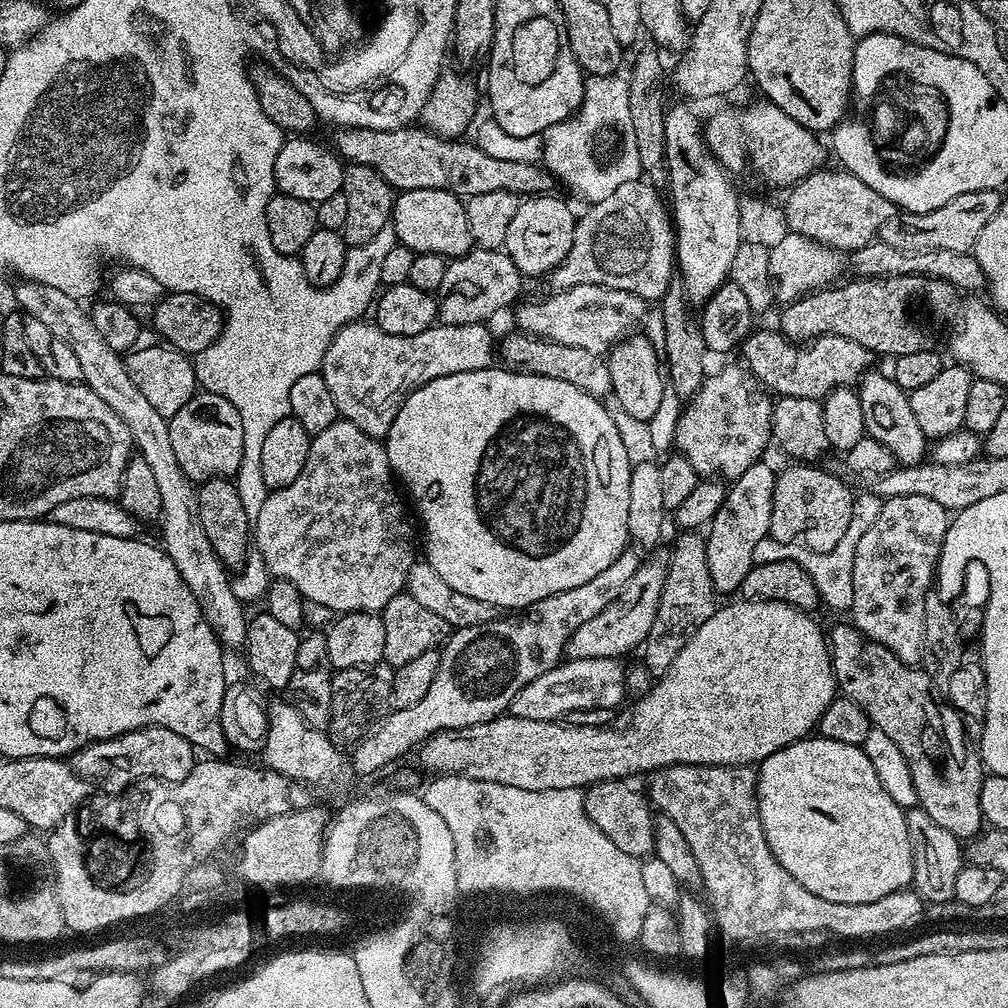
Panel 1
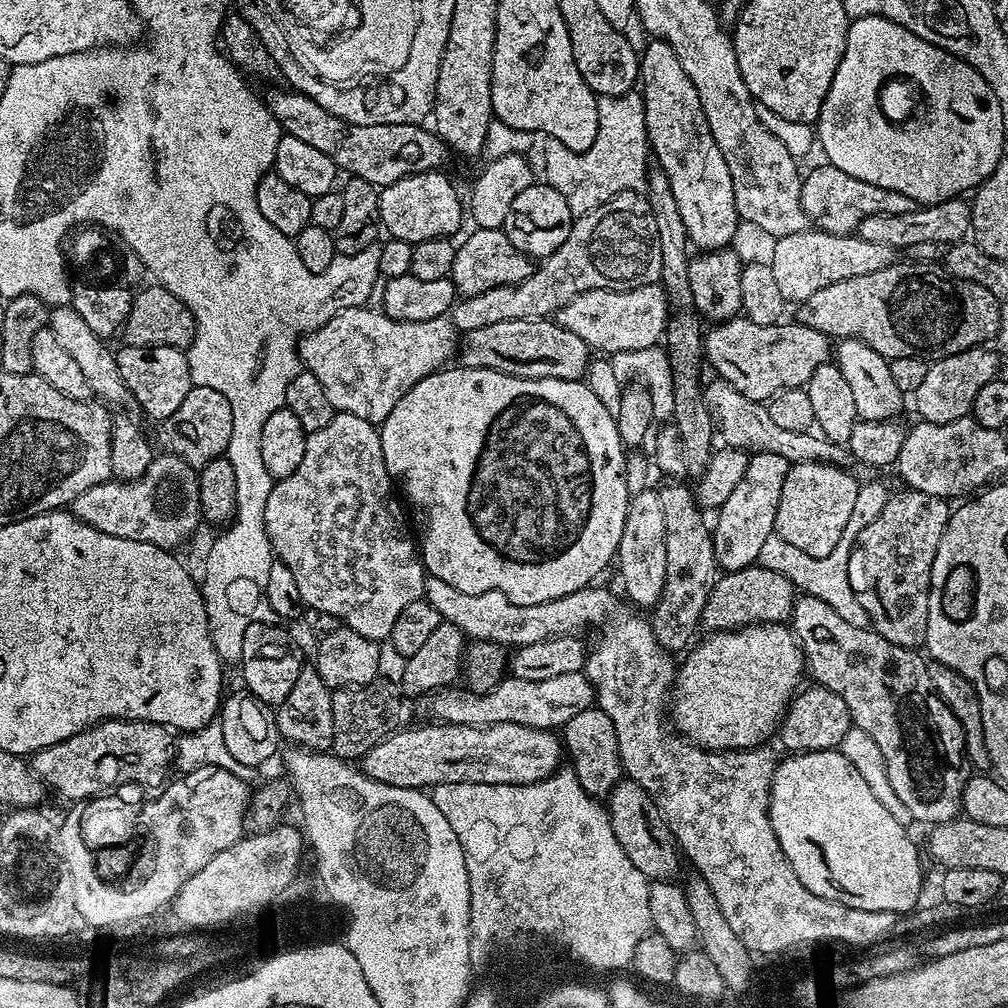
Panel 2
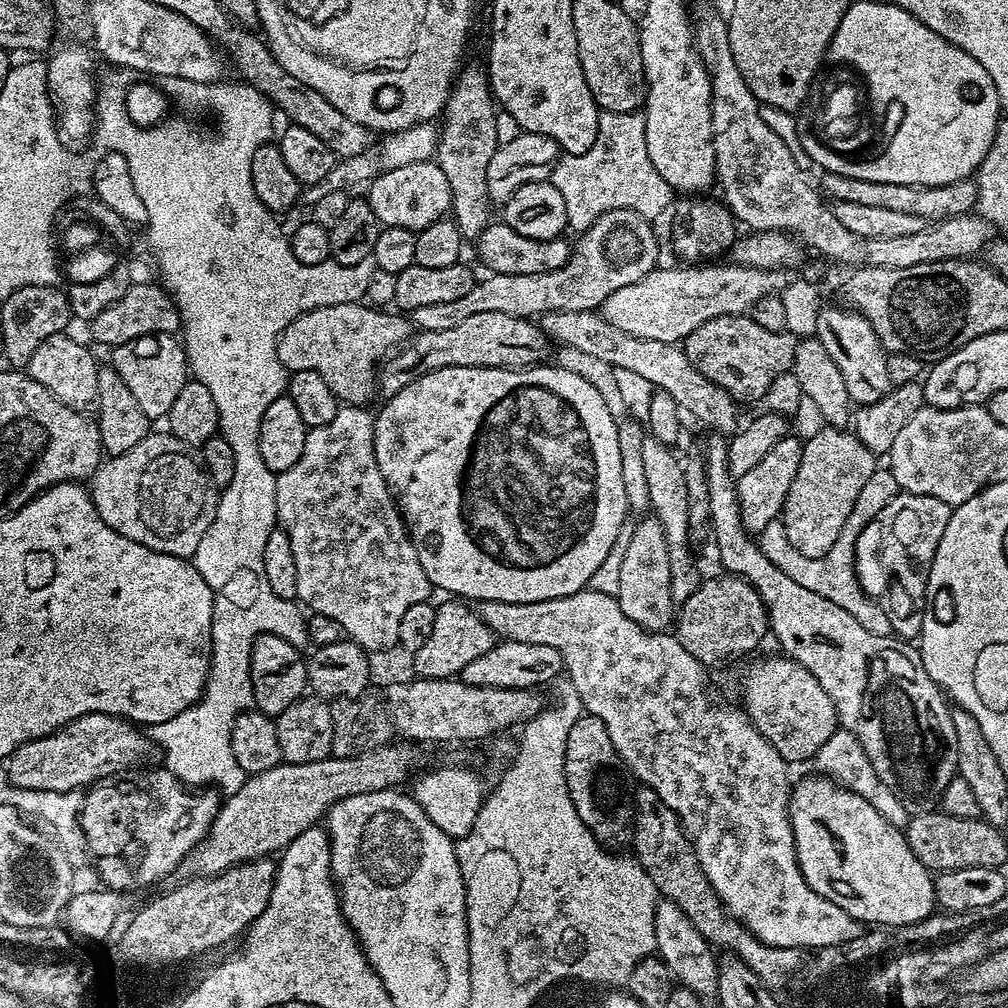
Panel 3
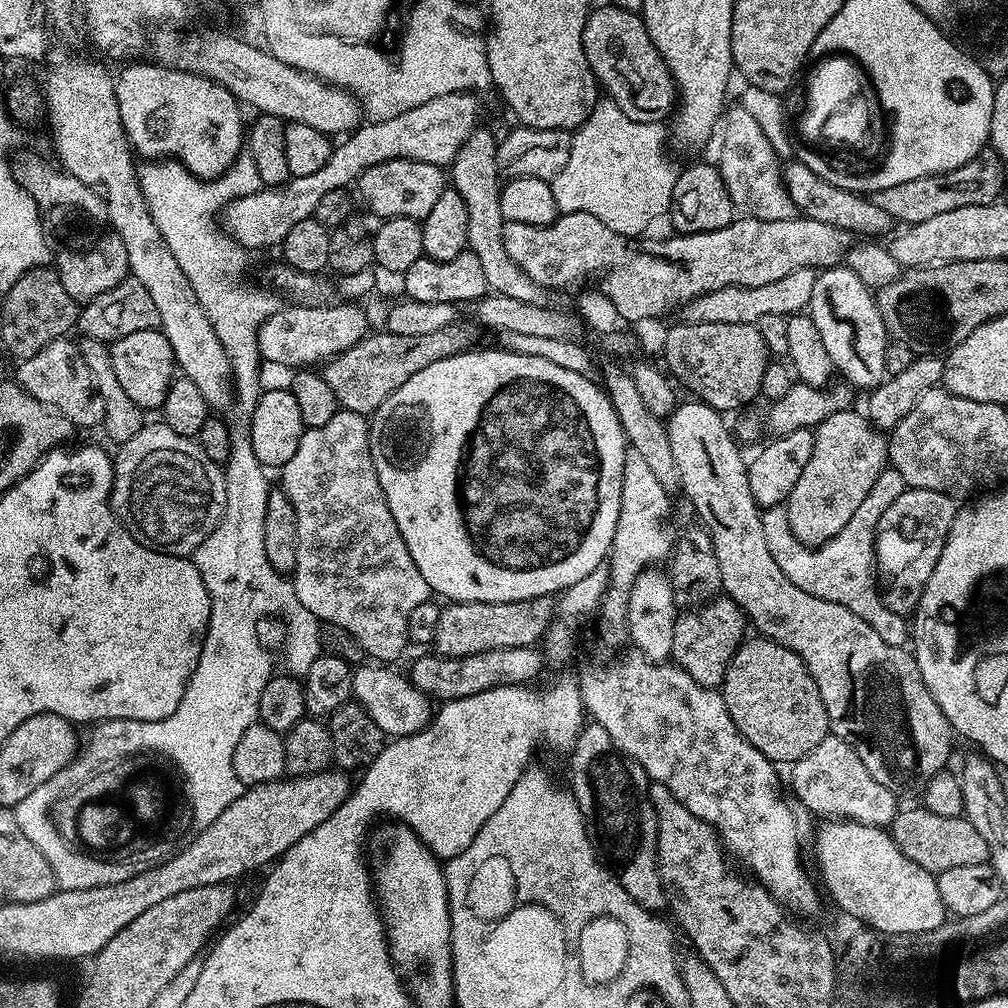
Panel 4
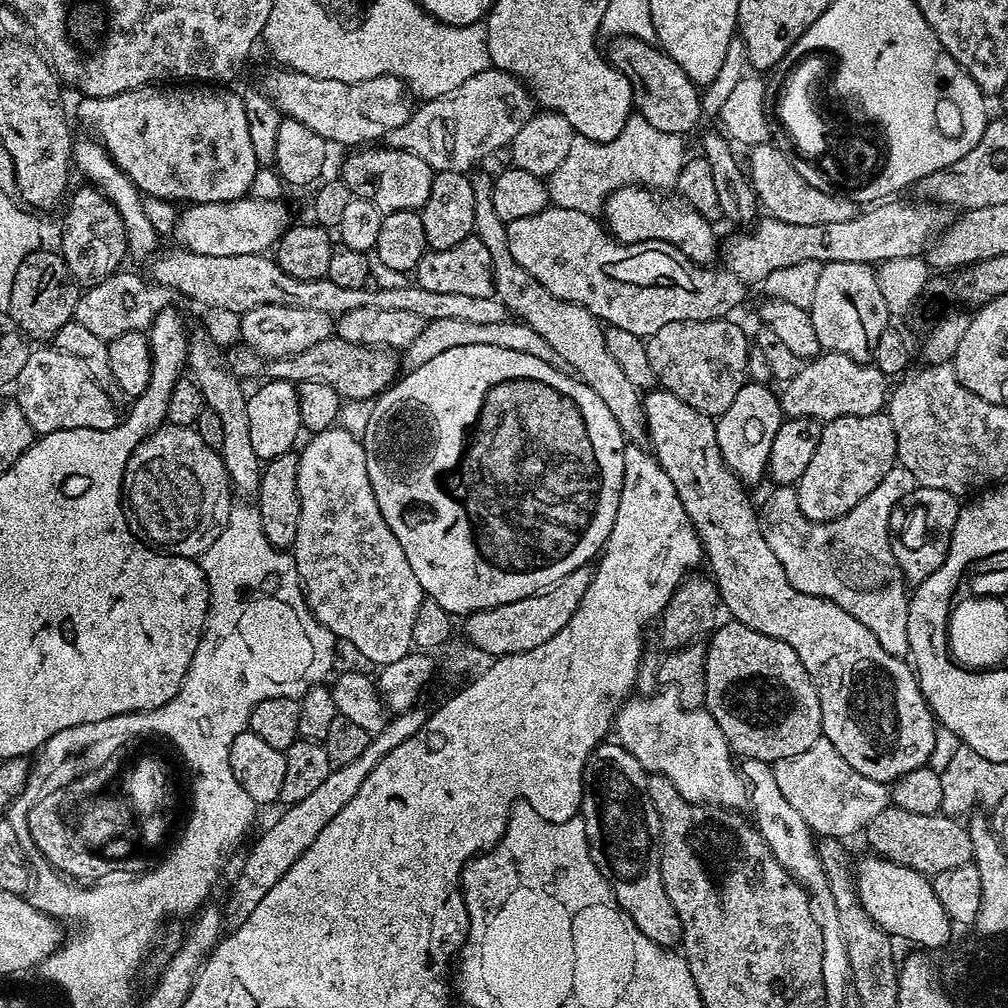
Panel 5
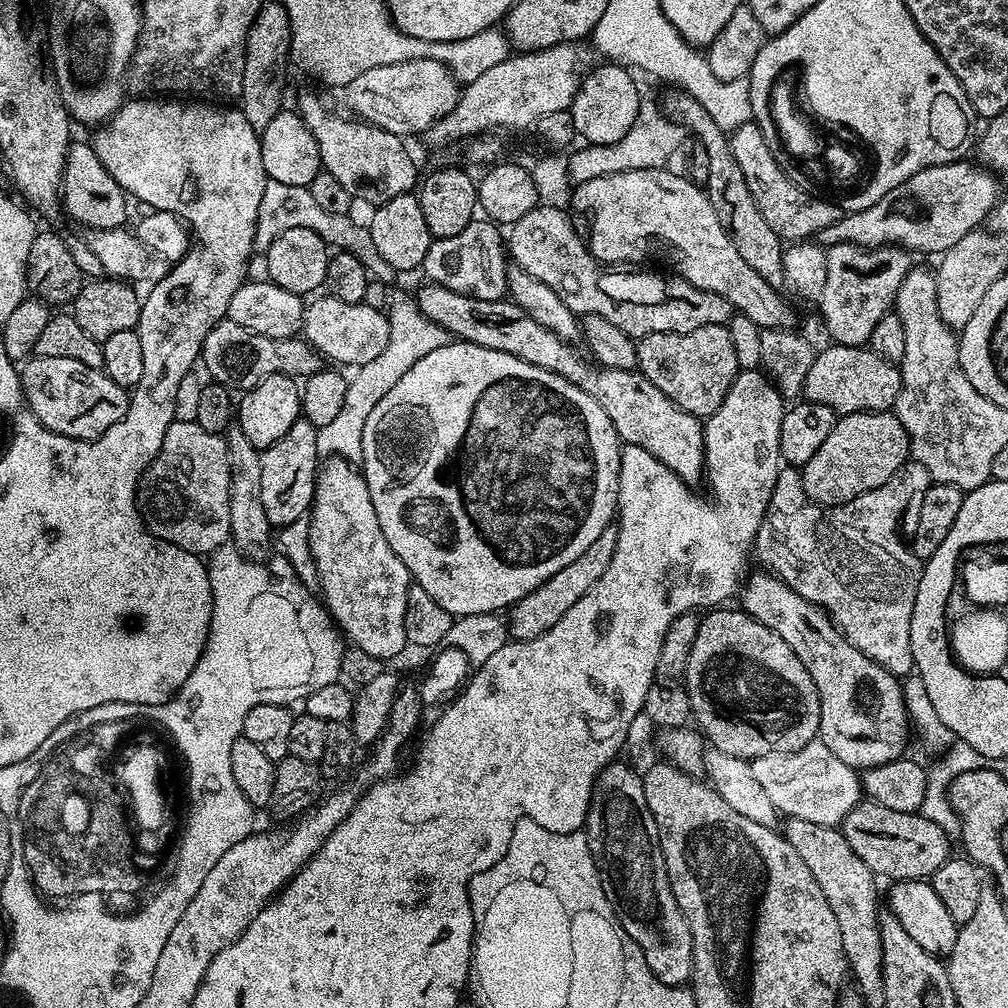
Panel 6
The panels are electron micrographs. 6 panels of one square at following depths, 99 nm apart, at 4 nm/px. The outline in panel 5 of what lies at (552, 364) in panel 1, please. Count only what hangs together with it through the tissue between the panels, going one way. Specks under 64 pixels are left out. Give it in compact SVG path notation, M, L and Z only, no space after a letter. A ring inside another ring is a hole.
M339 338L323 340L310 346L310 350L302 350L293 356L268 360L266 366L267 379L289 380L297 386L302 382L326 382L326 386L331 386L344 402L371 401L379 397L380 393L392 387L402 368L401 361L393 349L367 348L364 344L351 344Z

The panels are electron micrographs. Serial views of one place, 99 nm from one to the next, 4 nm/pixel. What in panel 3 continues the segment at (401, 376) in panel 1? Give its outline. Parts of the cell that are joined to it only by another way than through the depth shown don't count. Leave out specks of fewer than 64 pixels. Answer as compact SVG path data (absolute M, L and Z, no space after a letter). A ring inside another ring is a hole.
M357 302L322 306L294 318L278 338L278 358L282 366L289 373L314 370L326 378L326 386L334 390L337 400L348 406L367 405L367 400L378 392L378 369L397 349L408 343L414 325L407 315L395 311L379 312L366 305Z

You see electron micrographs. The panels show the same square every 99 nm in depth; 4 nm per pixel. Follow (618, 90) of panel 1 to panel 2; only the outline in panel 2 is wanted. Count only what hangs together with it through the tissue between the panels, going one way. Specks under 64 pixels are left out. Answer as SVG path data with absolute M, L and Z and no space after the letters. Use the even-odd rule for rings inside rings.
M633 90L621 96L601 96L596 105L598 134L590 150L575 152L557 140L548 138L543 141L543 179L566 198L566 206L570 206L573 217L586 215L622 191L640 192L648 182L650 145L643 95Z

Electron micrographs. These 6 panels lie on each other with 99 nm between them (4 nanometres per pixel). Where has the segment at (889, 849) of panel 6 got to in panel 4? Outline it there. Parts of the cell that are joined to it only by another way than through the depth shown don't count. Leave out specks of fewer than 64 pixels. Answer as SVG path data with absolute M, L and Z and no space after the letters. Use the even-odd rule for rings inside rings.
M923 806L897 811L890 825L892 841L910 858L910 862L918 862L922 870L939 874L946 870L954 870L954 866L974 866L983 864L988 858L988 847L982 834L974 830L974 826L963 815L942 818L942 814L930 814Z

